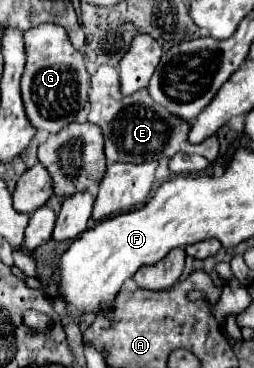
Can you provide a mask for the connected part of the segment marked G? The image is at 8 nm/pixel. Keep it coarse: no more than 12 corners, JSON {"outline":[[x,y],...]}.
{"outline":[[60,25],[24,31],[24,111],[58,133],[88,101],[88,71]]}

